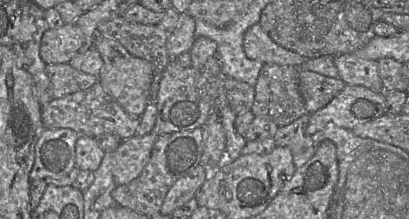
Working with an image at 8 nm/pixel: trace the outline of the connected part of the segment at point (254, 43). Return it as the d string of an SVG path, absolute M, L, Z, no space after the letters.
M259 23L247 29L243 39L243 49L251 60L264 64L278 64L300 67L306 58L275 43Z

